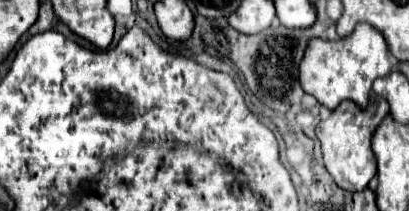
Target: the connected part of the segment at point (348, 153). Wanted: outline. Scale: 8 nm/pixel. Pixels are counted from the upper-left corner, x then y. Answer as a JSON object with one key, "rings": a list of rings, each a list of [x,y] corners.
{"rings":[[[371,96],[371,102],[365,110],[359,108],[357,104],[353,104],[351,100],[345,100],[333,110],[331,118],[319,122],[315,132],[321,142],[325,168],[333,176],[333,180],[339,188],[343,188],[347,192],[363,192],[367,188],[369,180],[377,174],[375,156],[371,150],[371,136],[387,114],[389,114],[387,102],[379,96]]]}

